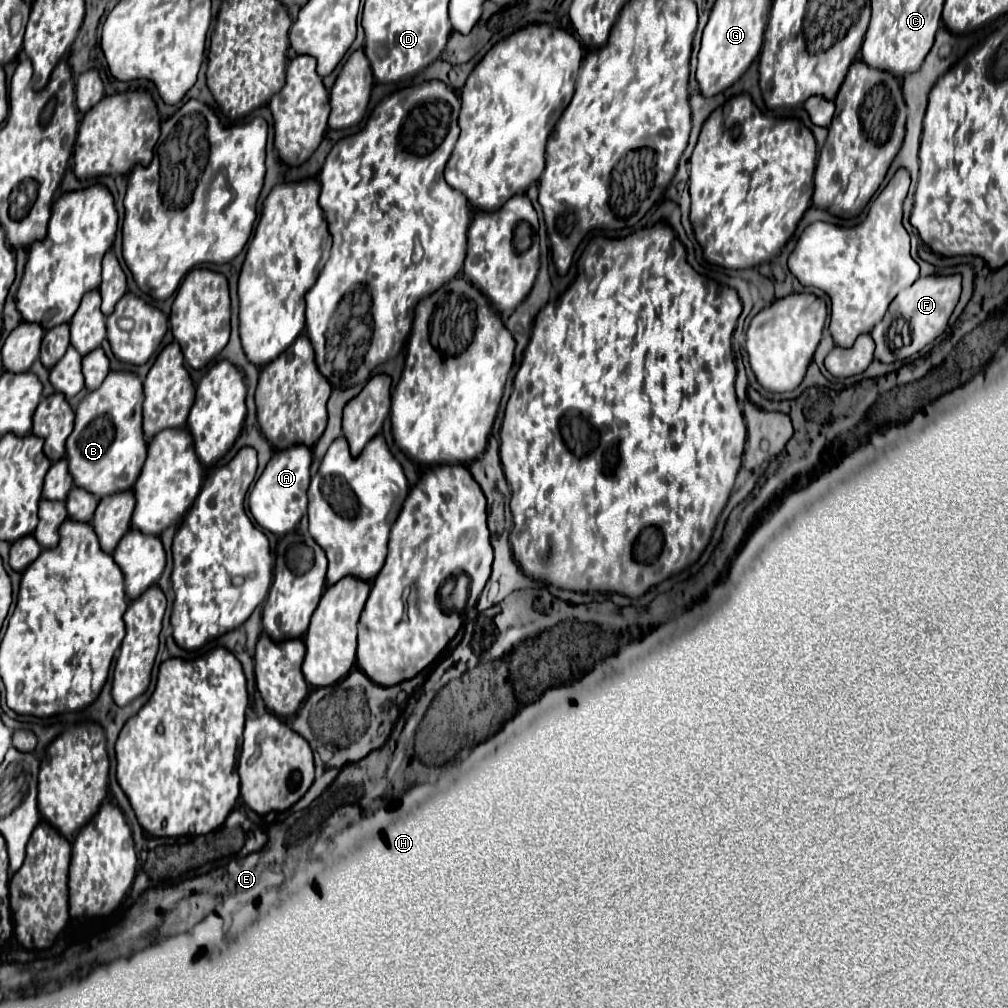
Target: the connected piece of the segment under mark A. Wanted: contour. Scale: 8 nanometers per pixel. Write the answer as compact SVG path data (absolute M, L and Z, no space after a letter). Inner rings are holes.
M293 446L281 452L275 452L269 460L265 472L255 482L251 496L249 496L249 508L255 516L257 524L275 536L285 536L291 530L297 528L299 520L307 512L307 490L311 482L311 450L307 446Z

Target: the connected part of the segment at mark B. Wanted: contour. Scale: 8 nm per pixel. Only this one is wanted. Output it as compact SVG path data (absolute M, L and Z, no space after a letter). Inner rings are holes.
M109 372L103 384L89 392L77 412L75 430L67 438L69 472L75 486L105 498L113 492L131 490L147 458L147 442L141 430L143 384L133 372Z

